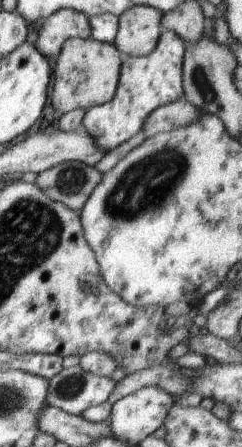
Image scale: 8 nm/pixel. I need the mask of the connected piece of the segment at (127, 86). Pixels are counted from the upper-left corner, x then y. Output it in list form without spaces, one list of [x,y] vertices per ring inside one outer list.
[[[162,28],[158,45],[148,55],[126,55],[122,57],[122,67],[118,87],[108,103],[92,106],[85,110],[82,128],[88,131],[94,145],[102,151],[112,151],[118,145],[136,135],[154,109],[183,99],[183,65],[185,43],[169,29]]]

